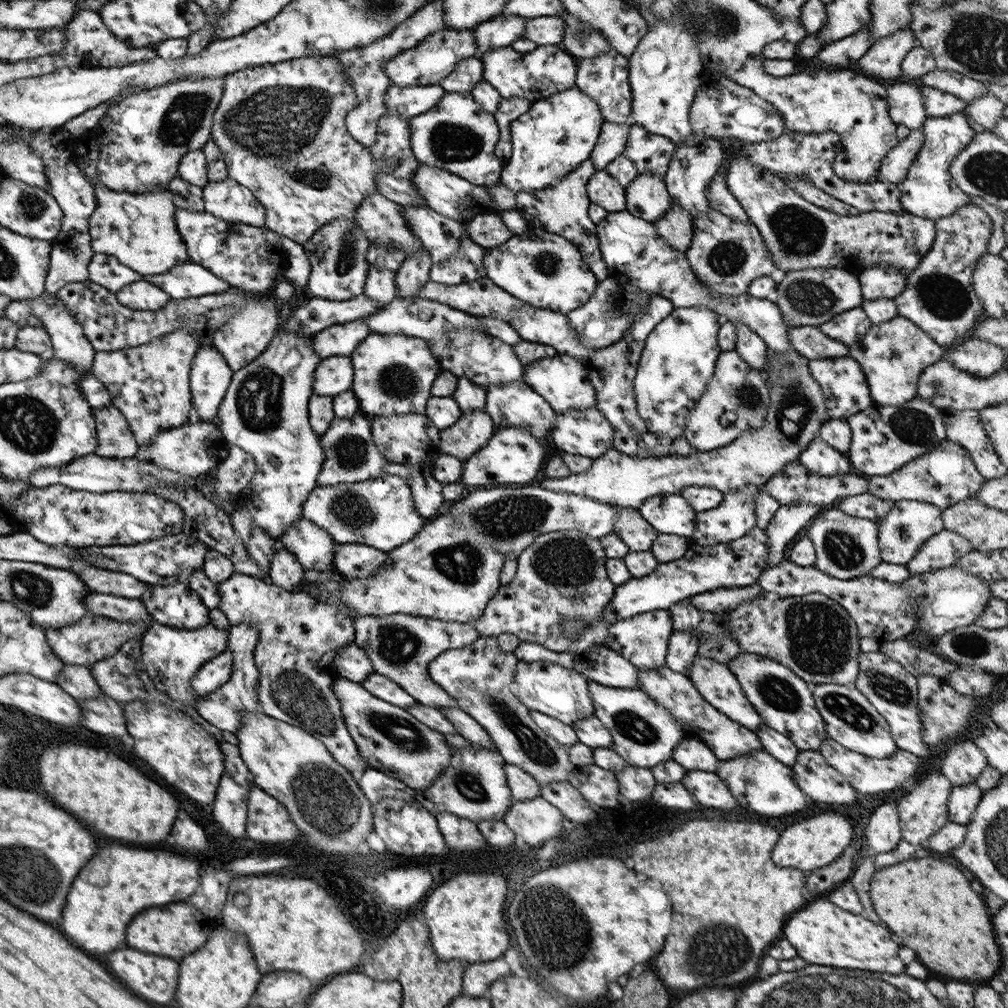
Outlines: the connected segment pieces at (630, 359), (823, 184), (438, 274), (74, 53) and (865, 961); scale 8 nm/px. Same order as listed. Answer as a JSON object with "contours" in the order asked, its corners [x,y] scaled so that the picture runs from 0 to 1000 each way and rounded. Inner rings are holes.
{"contours":[[[[624,287],[622,299],[634,301],[637,311],[627,315],[627,318],[612,339],[604,343],[589,346],[587,357],[584,356],[581,365],[581,375],[588,382],[590,388],[590,405],[604,418],[607,425],[605,444],[625,453],[654,454],[665,450],[666,438],[664,434],[653,432],[642,427],[640,420],[634,415],[628,390],[628,376],[632,367],[632,360],[639,342],[640,335],[648,324],[656,319],[668,307],[661,294],[650,293],[644,296],[641,305],[639,296]]],[[[820,130],[814,133],[775,133],[769,139],[743,142],[736,147],[736,154],[741,161],[751,163],[761,171],[772,174],[793,174],[809,187],[818,192],[837,200],[842,208],[853,210],[870,209],[875,211],[896,210],[893,202],[893,190],[888,183],[867,180],[866,182],[850,182],[834,178],[826,171],[826,156],[834,149],[832,136]]],[[[464,235],[455,240],[455,248],[441,258],[428,262],[425,278],[440,283],[456,283],[479,276],[482,270],[478,261],[483,247],[470,242]]],[[[78,9],[74,11],[70,20],[62,26],[62,31],[63,32],[63,45],[58,50],[56,56],[71,67],[118,67],[155,57],[155,52],[149,47],[128,46],[116,40],[115,35],[100,22],[95,10]]],[[[809,893],[799,901],[787,905],[777,919],[779,933],[791,942],[791,948],[803,956],[828,958],[828,960],[850,960],[864,964],[892,966],[896,956],[890,950],[890,937],[874,927],[874,921],[854,909],[840,907],[820,893]]]]}

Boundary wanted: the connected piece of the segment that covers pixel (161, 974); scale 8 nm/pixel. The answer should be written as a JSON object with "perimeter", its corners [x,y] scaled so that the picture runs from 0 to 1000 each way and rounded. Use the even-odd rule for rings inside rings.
{"perimeter":[[[130,940],[106,946],[108,962],[124,974],[134,986],[164,996],[172,990],[176,974],[176,954],[168,949],[156,950]]]}

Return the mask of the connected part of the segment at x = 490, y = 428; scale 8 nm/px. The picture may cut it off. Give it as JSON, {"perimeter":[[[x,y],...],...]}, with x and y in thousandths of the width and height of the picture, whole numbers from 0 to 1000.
{"perimeter":[[[469,406],[457,408],[456,414],[441,427],[436,428],[436,446],[439,450],[450,452],[453,456],[460,458],[463,453],[467,453],[478,442],[484,439],[490,430],[490,421],[483,408],[479,406]]]}

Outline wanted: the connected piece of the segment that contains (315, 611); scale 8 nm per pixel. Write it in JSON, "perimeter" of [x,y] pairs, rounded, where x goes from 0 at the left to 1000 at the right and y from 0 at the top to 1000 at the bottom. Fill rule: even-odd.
{"perimeter":[[[233,567],[228,571],[229,573],[221,577],[213,578],[213,584],[217,590],[216,604],[223,610],[227,620],[245,617],[256,625],[251,659],[256,667],[254,691],[258,704],[261,704],[261,708],[268,712],[295,720],[314,732],[327,746],[330,754],[342,764],[360,766],[366,763],[344,726],[340,717],[337,696],[334,696],[329,686],[329,675],[336,672],[329,660],[331,658],[329,653],[334,645],[340,645],[340,641],[350,639],[351,623],[347,611],[303,587],[285,587],[268,577],[261,578],[256,573]]]}

